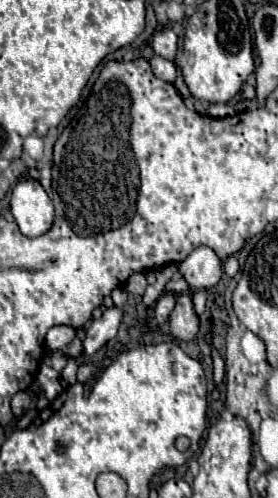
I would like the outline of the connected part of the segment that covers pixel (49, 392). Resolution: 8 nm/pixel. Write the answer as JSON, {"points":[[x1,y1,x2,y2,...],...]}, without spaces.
{"points":[[42,363,39,366,37,380,39,380,39,384,43,386,45,396,47,396,49,400,53,400,53,398,63,390,63,386,61,386,61,378,59,378,59,372,55,372,51,366,47,366,45,363]]}

